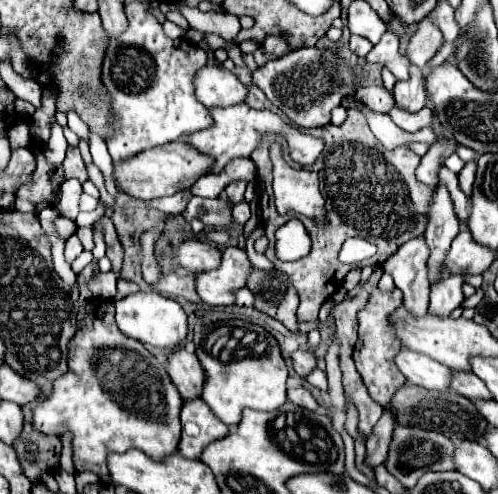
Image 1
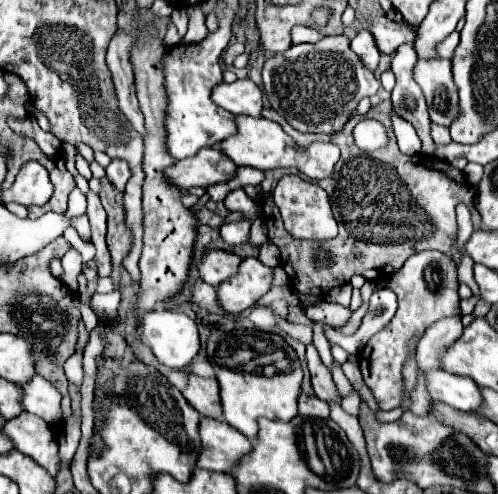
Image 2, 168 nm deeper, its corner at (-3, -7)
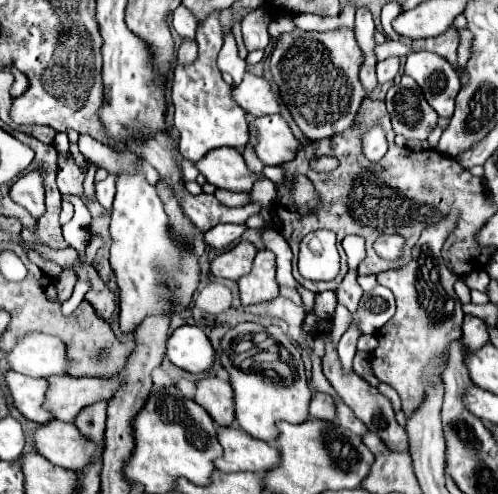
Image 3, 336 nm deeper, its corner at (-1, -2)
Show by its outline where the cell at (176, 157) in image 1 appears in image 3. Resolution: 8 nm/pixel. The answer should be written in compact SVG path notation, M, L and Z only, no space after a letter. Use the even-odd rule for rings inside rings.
M219 147L209 151L199 163L197 169L205 175L209 183L227 191L245 191L249 193L253 185L263 179L249 171L243 155L231 147Z

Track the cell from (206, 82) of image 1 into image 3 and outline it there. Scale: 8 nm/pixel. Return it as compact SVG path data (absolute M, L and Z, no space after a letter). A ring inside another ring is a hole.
M245 73L243 83L233 89L233 99L253 117L273 115L281 111L281 105L277 101L277 95L271 91L269 81L251 73Z

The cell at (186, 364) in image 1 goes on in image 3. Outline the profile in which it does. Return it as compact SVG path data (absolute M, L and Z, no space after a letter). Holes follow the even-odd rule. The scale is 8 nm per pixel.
M205 377L197 383L195 401L213 417L221 427L235 423L233 419L233 387L229 381L217 377Z

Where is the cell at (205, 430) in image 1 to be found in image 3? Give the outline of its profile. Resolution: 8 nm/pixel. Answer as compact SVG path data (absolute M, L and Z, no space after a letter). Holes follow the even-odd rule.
M237 425L221 427L217 439L223 445L225 453L221 459L217 459L215 465L223 473L265 473L277 467L277 463L281 461L281 455L275 445L245 435L245 431L241 431Z

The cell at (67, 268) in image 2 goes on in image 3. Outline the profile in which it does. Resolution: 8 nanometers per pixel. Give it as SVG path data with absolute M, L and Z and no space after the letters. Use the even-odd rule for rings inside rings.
M62 194L62 200L67 200L75 205L73 219L67 225L63 225L63 237L73 249L83 253L87 247L87 241L89 241L91 215L89 215L89 211L81 199L73 199L73 195Z

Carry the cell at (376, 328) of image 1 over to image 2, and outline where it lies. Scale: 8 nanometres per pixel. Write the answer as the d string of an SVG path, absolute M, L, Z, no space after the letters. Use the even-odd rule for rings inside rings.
M425 250L415 254L403 264L403 268L389 276L387 288L397 294L399 310L391 318L391 324L377 332L363 352L367 352L367 374L365 384L371 388L377 404L381 410L393 410L401 406L403 398L403 384L401 384L401 366L407 358L407 342L413 336L421 336L429 324L439 318L459 314L459 280L457 280L457 266L451 256L436 250Z

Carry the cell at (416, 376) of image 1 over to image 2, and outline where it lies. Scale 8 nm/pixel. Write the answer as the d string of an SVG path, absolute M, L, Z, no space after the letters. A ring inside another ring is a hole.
M427 370L423 372L425 386L433 400L445 402L455 410L463 412L477 412L481 406L481 394L479 386L465 376L457 376L443 370Z

